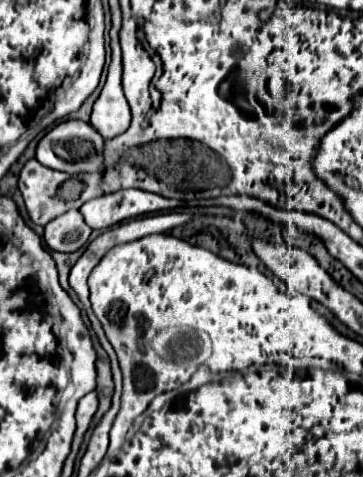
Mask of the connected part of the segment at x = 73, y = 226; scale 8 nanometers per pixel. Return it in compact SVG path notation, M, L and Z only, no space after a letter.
M67 211L45 225L45 241L53 251L73 253L81 249L91 235L91 229L85 225L79 211Z

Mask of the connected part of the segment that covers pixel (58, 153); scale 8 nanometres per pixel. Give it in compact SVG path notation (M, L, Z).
M63 121L55 125L39 143L37 143L37 153L35 159L49 167L57 169L69 175L79 175L79 173L97 173L103 167L103 137L85 121Z

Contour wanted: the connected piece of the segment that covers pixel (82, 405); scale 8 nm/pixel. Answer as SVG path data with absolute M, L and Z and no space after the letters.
M91 391L85 397L81 397L77 405L77 431L75 433L85 433L89 429L89 423L95 411L97 411L97 393Z

